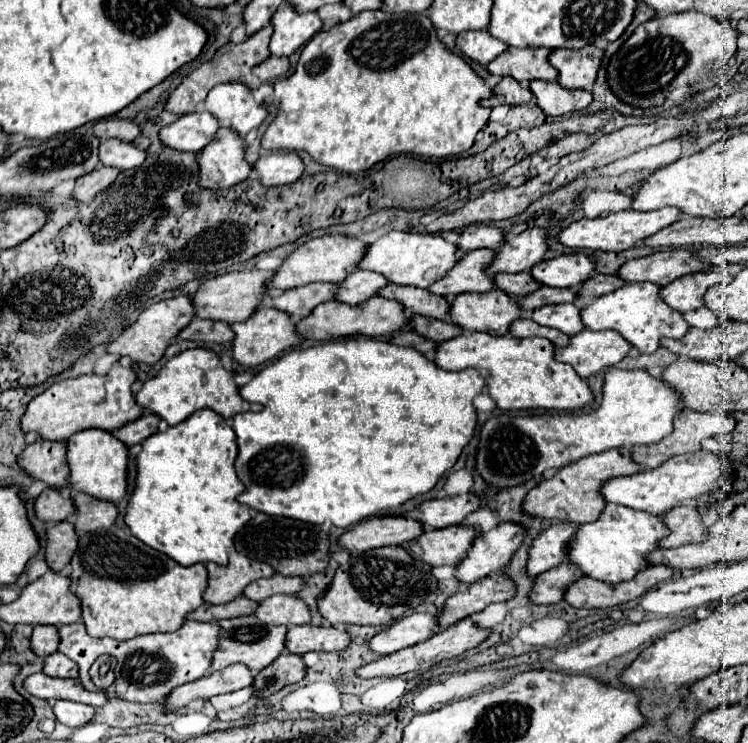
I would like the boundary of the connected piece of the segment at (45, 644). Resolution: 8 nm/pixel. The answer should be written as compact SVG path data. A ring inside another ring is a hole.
M33 627L31 651L37 657L47 657L57 651L57 627Z

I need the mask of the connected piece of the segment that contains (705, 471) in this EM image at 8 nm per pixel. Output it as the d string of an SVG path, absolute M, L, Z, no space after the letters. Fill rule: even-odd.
M697 451L697 453L687 453L687 455L675 455L661 463L655 469L647 469L635 475L625 475L625 477L611 477L603 483L599 489L601 497L609 503L625 505L635 511L645 511L649 515L661 515L675 507L683 499L697 499L709 491L713 491L719 485L719 477L729 477L731 471L731 461L727 457L719 457L711 451Z

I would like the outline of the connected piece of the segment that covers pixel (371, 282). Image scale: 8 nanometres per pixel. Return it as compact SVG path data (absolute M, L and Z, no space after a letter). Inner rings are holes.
M355 269L347 275L347 279L343 283L339 283L337 287L337 295L335 299L347 305L359 305L363 301L367 301L369 297L373 297L377 293L377 289L385 287L385 279L381 279L381 275L377 273L369 273L369 271L361 271Z

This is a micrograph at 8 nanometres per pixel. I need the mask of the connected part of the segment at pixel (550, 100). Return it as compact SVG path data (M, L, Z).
M531 81L531 91L537 99L537 105L553 117L581 111L593 101L593 95L589 91L565 89L555 81Z

